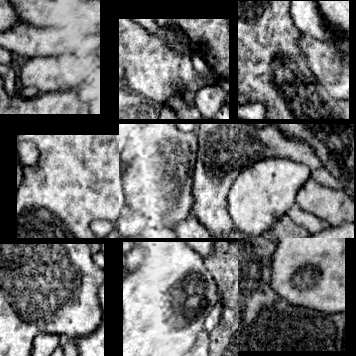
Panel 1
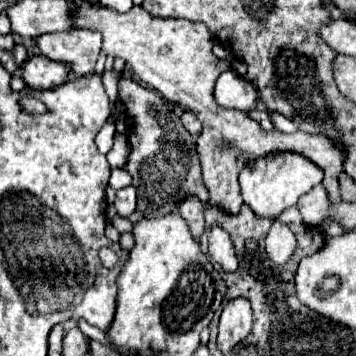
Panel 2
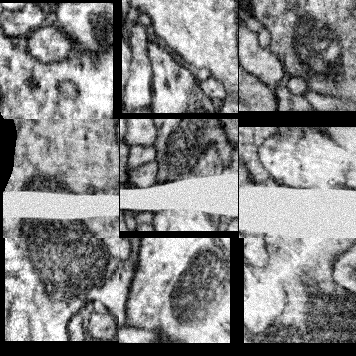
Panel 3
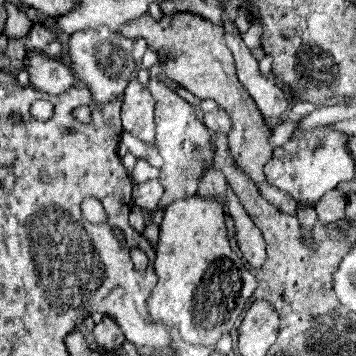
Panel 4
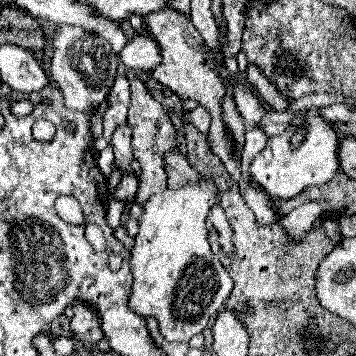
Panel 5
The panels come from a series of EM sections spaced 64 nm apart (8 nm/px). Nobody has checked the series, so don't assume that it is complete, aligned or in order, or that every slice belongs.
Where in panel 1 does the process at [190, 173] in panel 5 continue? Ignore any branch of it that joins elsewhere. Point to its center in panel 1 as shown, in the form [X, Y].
[191, 232]

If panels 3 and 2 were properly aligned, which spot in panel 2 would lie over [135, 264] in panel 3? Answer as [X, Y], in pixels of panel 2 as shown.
[125, 275]

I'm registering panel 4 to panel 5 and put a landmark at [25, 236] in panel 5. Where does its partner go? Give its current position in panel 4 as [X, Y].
[49, 237]

